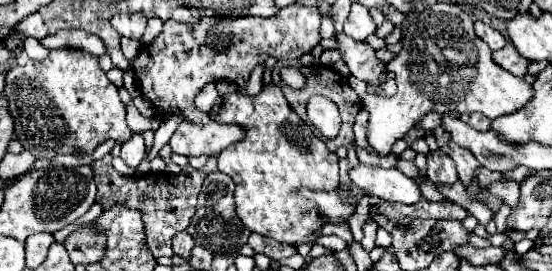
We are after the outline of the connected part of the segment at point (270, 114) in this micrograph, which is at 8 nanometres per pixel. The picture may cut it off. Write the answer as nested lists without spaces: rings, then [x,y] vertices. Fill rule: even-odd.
[[[271,83],[271,85],[263,87],[263,91],[255,97],[237,95],[237,93],[221,95],[215,101],[215,107],[211,109],[209,115],[213,121],[237,123],[245,129],[245,139],[223,149],[221,155],[217,157],[219,171],[229,175],[235,181],[235,207],[239,211],[237,215],[243,221],[243,225],[253,233],[259,233],[259,235],[265,235],[265,237],[271,237],[279,243],[289,243],[289,245],[295,245],[295,243],[303,241],[305,237],[319,235],[325,221],[323,221],[323,217],[319,219],[315,205],[303,203],[303,199],[297,195],[297,191],[301,187],[307,187],[311,191],[335,189],[335,185],[339,185],[339,165],[337,165],[339,159],[313,133],[311,125],[301,121],[299,115],[289,107],[289,103],[285,101],[285,97],[281,93],[281,87]]]

